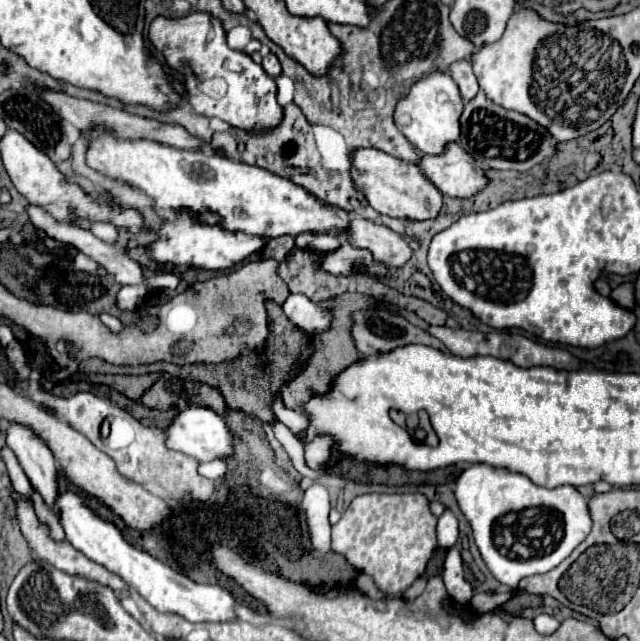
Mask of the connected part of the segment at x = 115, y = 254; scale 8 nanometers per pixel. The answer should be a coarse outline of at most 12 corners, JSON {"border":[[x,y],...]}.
{"border":[[30,205],[28,217],[48,237],[98,261],[122,285],[144,281],[126,245],[110,245],[86,229]]}

